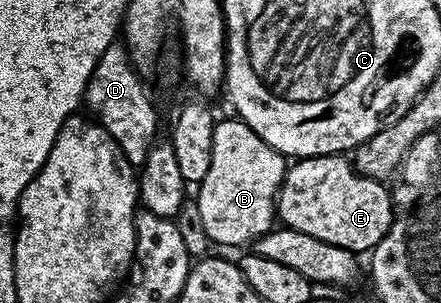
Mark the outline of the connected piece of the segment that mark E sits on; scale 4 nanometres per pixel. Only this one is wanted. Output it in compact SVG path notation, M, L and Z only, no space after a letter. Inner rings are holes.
M347 155L305 156L287 165L280 194L276 197L276 215L285 228L302 230L302 234L310 234L310 238L330 242L353 254L368 254L382 242L382 238L386 238L392 225L392 193L384 187L381 181L356 171Z

